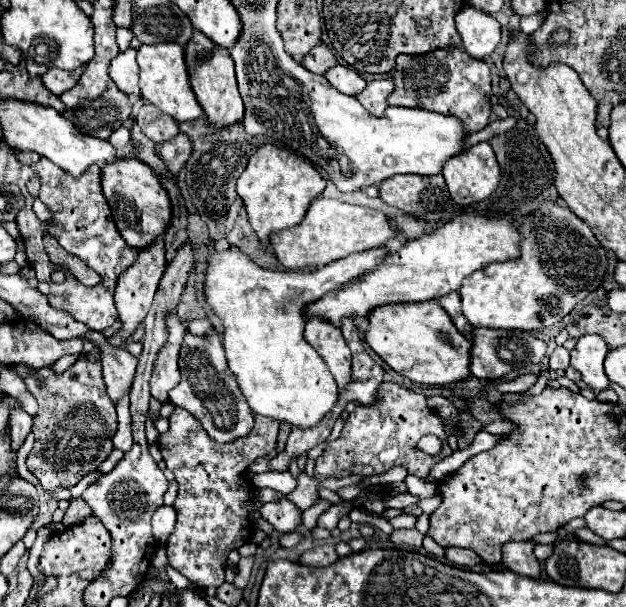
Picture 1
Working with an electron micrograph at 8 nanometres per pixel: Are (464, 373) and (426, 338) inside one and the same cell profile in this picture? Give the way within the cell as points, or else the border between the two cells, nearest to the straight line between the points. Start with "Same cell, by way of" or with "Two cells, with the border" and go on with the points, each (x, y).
Same cell, by way of (449, 354)

